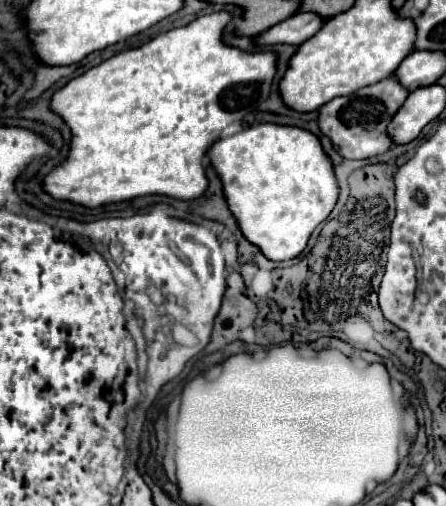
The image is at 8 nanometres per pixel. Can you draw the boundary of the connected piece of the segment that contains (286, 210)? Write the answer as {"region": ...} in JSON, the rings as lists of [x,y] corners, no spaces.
{"region":[[[262,123],[232,137],[218,139],[210,147],[210,161],[224,183],[224,195],[234,213],[244,237],[262,249],[272,261],[288,261],[300,255],[312,235],[312,231],[332,213],[338,201],[338,181],[334,175],[332,159],[326,155],[320,139],[302,127]]]}

